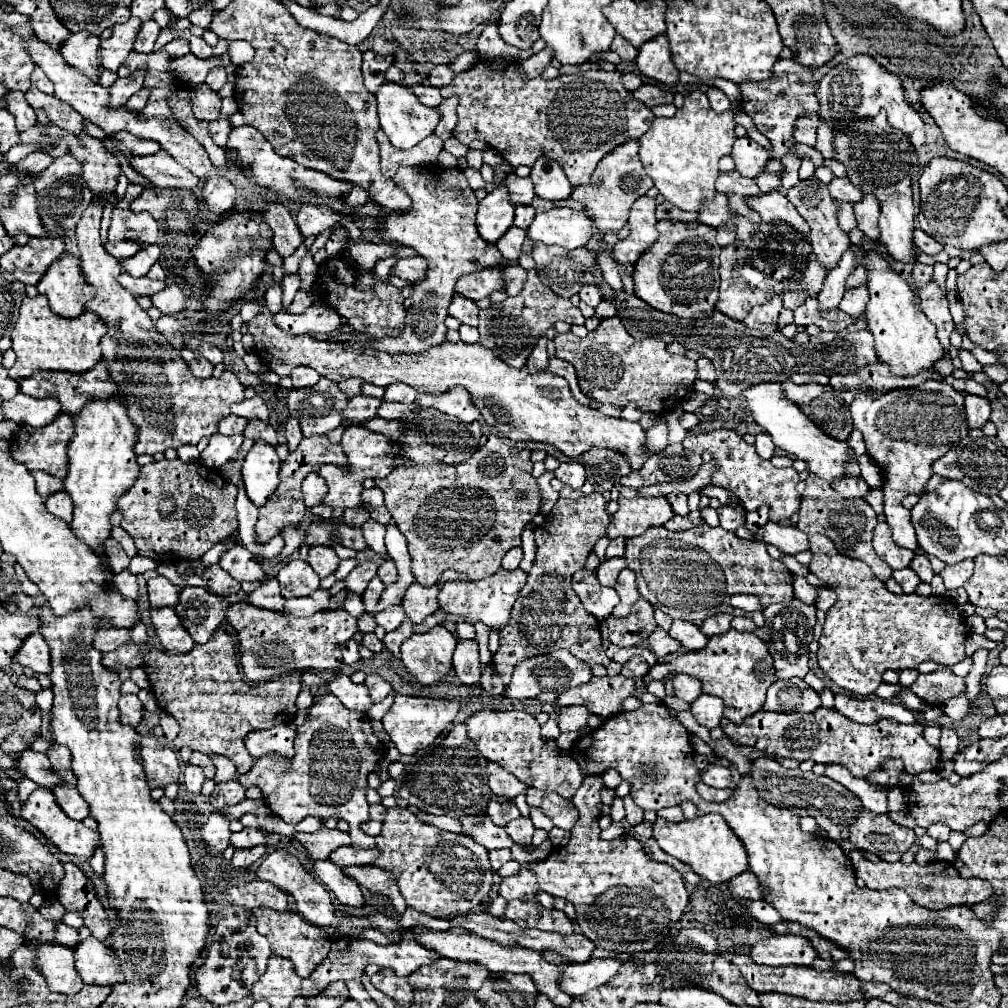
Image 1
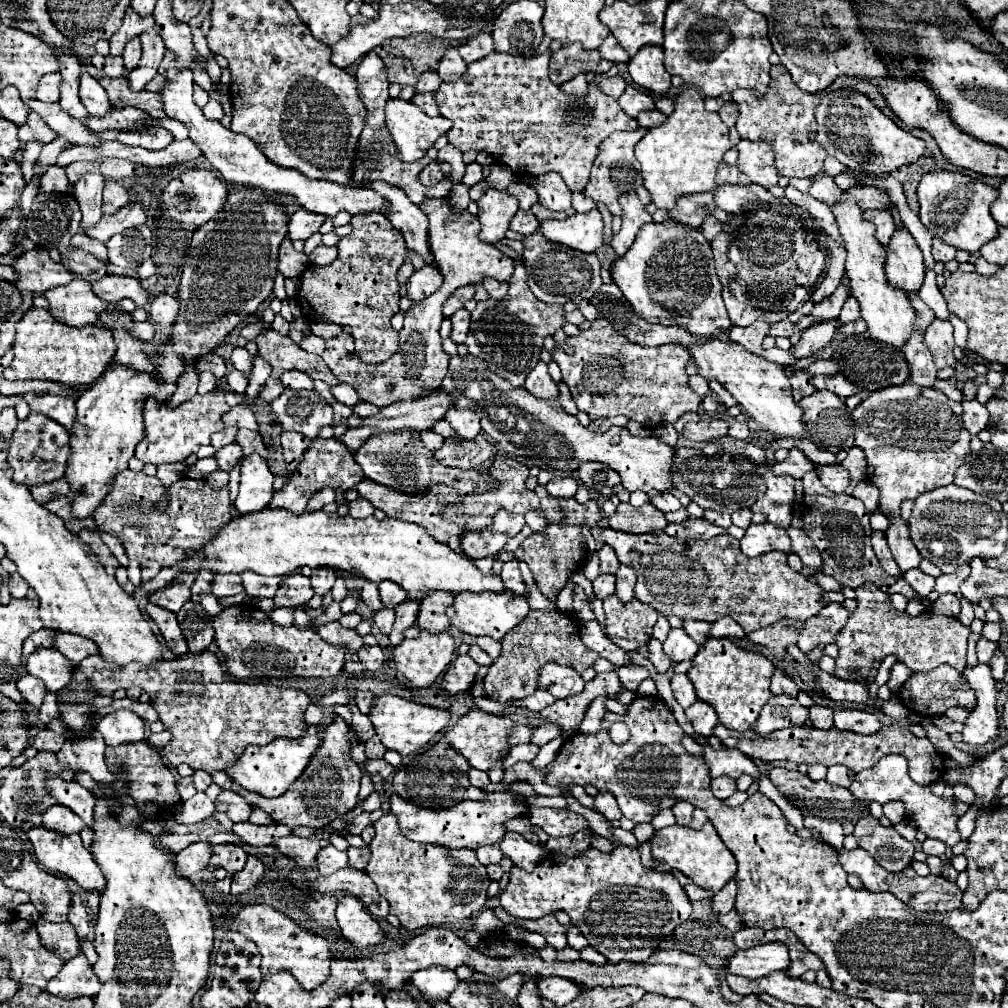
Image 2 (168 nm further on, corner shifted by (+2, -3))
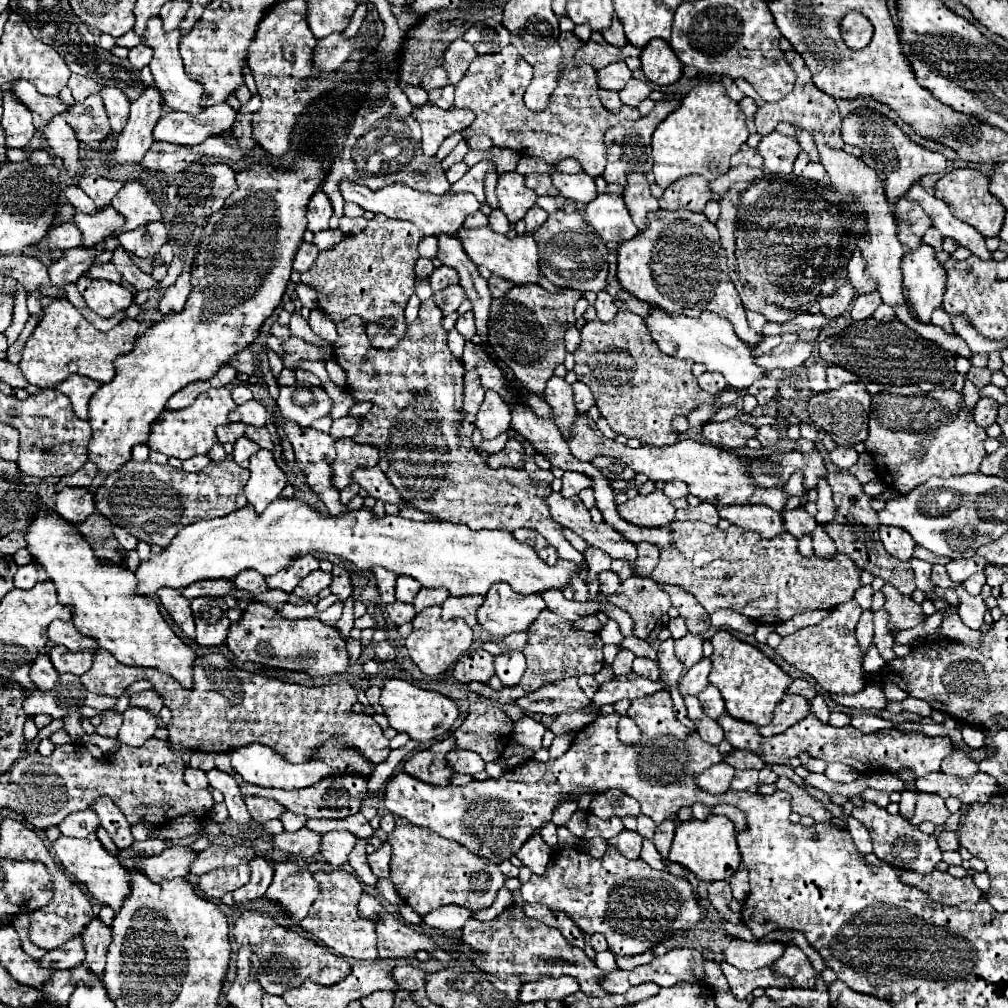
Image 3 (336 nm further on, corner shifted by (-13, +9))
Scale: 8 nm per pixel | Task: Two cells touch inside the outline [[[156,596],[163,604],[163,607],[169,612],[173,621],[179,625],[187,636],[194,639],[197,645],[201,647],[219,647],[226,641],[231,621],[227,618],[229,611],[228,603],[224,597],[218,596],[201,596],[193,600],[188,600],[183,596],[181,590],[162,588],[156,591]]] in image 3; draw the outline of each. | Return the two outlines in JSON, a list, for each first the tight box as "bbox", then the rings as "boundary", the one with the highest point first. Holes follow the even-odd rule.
[{"bbox":[156,588,196,639],"boundary":[[[162,588],[156,591],[156,596],[163,604],[163,607],[169,612],[173,621],[179,625],[187,636],[194,639],[196,633],[196,625],[193,620],[193,614],[190,607],[190,600],[186,599],[181,590]]]},{"bbox":[190,596,231,647],"boundary":[[[201,596],[190,600],[196,625],[194,641],[201,647],[219,647],[226,641],[231,621],[227,618],[228,603],[224,597]]]}]

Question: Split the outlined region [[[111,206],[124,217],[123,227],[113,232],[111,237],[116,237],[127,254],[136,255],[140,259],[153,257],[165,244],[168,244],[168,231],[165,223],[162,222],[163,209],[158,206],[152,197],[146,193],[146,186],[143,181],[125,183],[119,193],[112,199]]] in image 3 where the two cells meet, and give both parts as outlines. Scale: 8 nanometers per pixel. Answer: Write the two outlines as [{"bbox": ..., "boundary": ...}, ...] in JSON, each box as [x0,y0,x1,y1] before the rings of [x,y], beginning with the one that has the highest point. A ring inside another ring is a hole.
[{"bbox":[111,181,163,238],"boundary":[[[143,181],[125,183],[112,199],[111,206],[124,217],[123,227],[113,232],[111,237],[118,238],[122,233],[134,231],[138,227],[155,221],[162,221],[163,209],[146,193]]]},{"bbox":[118,221,169,259],"boundary":[[[155,221],[138,227],[134,231],[122,233],[118,240],[127,254],[136,255],[140,259],[153,257],[156,253],[160,253],[165,244],[169,243],[168,231],[162,221]]]}]

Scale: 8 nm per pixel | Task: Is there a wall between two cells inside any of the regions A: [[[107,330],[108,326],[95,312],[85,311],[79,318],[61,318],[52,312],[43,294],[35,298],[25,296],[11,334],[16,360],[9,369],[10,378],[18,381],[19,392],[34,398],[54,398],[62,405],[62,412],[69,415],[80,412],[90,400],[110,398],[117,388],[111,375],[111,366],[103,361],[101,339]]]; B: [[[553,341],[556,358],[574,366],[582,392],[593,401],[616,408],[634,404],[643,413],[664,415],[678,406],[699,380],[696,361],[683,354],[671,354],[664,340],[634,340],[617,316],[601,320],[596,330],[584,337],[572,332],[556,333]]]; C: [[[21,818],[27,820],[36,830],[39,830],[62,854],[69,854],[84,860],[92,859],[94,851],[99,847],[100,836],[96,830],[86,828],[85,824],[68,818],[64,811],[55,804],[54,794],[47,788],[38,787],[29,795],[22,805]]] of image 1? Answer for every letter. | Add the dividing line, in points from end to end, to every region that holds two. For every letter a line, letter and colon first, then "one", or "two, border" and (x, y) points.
A: two, border (102, 361), (99, 360), (88, 371), (77, 373), (60, 370), (38, 370), (18, 381)
B: one
C: one

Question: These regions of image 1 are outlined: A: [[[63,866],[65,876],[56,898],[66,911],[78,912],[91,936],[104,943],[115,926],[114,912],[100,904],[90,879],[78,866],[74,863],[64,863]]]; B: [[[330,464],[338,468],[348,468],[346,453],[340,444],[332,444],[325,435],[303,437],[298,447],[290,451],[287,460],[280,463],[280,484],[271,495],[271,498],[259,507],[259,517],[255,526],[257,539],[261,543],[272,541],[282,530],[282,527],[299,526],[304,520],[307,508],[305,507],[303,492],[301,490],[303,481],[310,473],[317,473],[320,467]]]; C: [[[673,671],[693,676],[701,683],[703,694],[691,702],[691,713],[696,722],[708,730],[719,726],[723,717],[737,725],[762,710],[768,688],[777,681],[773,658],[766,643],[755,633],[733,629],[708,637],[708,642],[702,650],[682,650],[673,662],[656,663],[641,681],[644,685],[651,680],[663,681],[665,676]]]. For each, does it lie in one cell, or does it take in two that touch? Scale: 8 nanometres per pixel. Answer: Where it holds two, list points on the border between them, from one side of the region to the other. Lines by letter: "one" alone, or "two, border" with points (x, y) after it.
A: one
B: one
C: two, border (703, 693), (717, 696), (722, 701), (723, 716)

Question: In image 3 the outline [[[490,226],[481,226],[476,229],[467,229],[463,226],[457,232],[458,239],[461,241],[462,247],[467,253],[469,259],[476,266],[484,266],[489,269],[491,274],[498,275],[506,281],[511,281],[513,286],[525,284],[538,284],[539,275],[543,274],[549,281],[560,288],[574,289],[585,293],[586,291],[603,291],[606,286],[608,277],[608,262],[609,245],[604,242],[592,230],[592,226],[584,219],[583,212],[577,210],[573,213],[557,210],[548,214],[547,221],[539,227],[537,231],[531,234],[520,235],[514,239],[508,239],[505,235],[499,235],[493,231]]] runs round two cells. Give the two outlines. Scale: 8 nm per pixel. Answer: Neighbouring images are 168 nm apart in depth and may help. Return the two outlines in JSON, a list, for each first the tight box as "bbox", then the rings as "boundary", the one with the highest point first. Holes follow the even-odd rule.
[{"bbox":[531,210,609,291],"boundary":[[[557,210],[548,214],[547,221],[531,233],[538,245],[539,265],[543,275],[560,288],[586,291],[603,291],[608,277],[609,245],[592,230],[583,212]]]},{"bbox":[458,226,542,286],"boundary":[[[463,226],[459,228],[458,239],[471,262],[475,263],[476,266],[487,267],[491,274],[511,281],[513,286],[538,284],[539,275],[542,272],[539,265],[538,245],[532,235],[525,234],[508,239],[505,235],[495,233],[491,228],[490,226],[481,226],[476,229],[467,229]]]}]

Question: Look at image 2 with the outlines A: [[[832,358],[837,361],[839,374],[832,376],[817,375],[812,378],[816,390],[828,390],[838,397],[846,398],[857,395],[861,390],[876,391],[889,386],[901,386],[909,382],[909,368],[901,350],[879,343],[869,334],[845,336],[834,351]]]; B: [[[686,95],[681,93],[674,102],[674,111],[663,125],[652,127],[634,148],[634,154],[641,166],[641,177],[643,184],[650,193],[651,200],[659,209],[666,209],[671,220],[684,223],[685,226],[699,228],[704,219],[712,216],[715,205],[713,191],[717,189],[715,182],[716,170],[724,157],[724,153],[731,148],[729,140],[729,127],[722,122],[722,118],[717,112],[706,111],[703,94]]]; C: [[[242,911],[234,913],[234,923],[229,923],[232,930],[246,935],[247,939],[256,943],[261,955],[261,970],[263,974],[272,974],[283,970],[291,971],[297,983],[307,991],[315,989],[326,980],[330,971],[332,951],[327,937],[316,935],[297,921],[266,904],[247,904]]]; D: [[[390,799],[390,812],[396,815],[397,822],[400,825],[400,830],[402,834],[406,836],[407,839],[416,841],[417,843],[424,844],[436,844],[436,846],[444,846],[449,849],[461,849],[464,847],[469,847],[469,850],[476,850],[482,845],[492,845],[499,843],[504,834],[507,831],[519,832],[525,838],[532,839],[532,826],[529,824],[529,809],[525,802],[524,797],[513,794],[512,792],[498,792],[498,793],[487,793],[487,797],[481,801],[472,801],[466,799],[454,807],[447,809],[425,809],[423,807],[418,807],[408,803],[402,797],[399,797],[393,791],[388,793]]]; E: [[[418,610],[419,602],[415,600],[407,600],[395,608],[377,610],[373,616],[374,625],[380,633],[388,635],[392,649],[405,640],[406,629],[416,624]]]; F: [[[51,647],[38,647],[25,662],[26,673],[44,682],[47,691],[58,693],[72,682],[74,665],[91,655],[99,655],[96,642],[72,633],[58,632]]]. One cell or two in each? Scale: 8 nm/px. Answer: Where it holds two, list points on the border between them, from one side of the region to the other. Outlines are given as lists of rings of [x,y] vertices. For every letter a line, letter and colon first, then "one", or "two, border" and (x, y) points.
A: two, border (839, 374), (843, 374), (860, 390)
B: two, border (712, 192), (684, 194), (668, 211)
C: one
D: two, border (527, 815), (509, 818), (503, 824), (507, 830)
E: two, border (394, 608), (394, 619), (388, 635)
F: two, border (53, 645), (63, 655), (73, 665)

